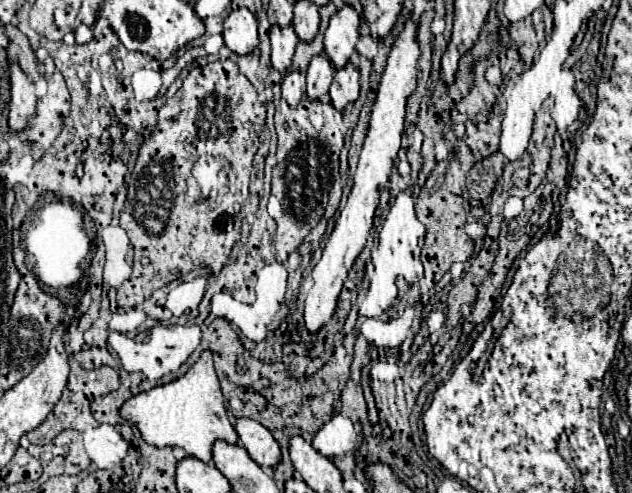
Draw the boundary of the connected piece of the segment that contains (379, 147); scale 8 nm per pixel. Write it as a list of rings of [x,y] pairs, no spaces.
[[[412,19],[406,21],[404,31],[396,39],[396,43],[394,43],[394,47],[388,55],[388,65],[386,65],[386,71],[382,75],[378,95],[376,95],[376,101],[374,101],[374,107],[372,107],[368,135],[366,135],[366,141],[364,141],[362,153],[360,153],[358,169],[354,173],[354,187],[348,195],[344,211],[340,213],[340,217],[336,221],[332,235],[328,237],[328,241],[322,249],[322,259],[312,269],[314,287],[308,291],[306,307],[304,307],[304,327],[306,327],[308,333],[318,333],[330,321],[330,317],[334,315],[336,301],[338,301],[340,289],[346,281],[346,275],[352,269],[360,251],[364,249],[366,237],[372,231],[372,219],[374,219],[374,211],[378,207],[380,191],[388,183],[396,153],[400,149],[400,139],[402,139],[402,131],[404,131],[406,101],[408,101],[410,93],[416,89],[416,73],[418,73],[416,63],[418,63],[418,55],[420,55],[416,33],[418,31],[416,31]]]

